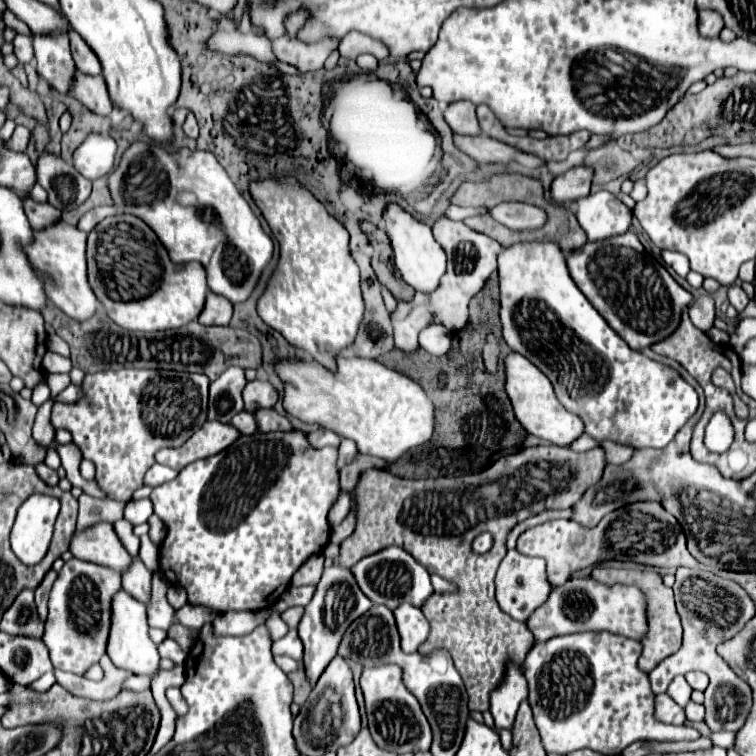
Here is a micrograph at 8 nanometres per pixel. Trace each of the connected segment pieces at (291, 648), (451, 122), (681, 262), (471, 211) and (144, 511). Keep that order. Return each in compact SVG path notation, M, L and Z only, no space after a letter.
M290 630L284 638L276 640L272 644L272 652L274 652L274 656L284 654L284 656L290 656L294 660L302 660L302 642L300 642L298 632L296 630Z
M454 102L444 110L444 120L456 134L480 136L482 128L476 118L476 106L472 102Z
M662 250L662 260L664 260L668 266L672 266L672 270L674 270L678 276L686 276L686 274L690 272L686 256L682 256L680 252L674 252L674 250Z
M450 206L446 216L450 220L466 220L470 216L478 216L478 214L488 214L488 208L472 208L472 206Z
M142 498L142 500L130 500L124 506L124 518L130 524L144 524L150 516L152 516L152 500L150 498Z

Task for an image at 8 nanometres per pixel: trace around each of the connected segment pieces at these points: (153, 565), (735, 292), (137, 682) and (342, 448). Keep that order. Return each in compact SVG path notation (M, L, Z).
M144 534L140 540L142 540L142 546L140 546L140 558L144 560L146 568L156 570L156 568L158 568L158 546L150 540L148 534Z
M730 286L730 288L728 288L728 300L730 300L730 304L732 304L738 312L742 312L742 310L748 306L748 302L750 302L750 298L748 298L748 294L744 292L742 286Z
M146 675L128 676L128 678L122 682L122 688L124 688L124 690L132 690L132 692L148 690L148 688L150 688L150 678Z
M349 439L342 440L338 449L338 469L350 464L356 457L358 449L356 444Z

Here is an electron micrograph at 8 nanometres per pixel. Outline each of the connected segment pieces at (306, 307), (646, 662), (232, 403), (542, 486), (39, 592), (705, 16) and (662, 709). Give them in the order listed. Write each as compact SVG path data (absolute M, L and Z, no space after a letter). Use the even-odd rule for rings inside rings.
M294 178L284 180L262 180L250 184L250 194L266 218L272 234L280 242L280 262L278 268L268 282L268 290L258 300L260 318L274 330L278 330L294 348L308 352L316 362L336 372L336 358L342 350L354 344L354 336L358 336L358 328L364 320L364 300L360 290L360 272L358 264L350 256L348 248L348 232L346 228L332 218L326 208L306 192Z
M596 566L592 570L592 580L596 582L602 582L606 586L614 586L616 582L620 584L626 584L626 586L638 586L644 596L646 596L646 604L648 604L648 612L646 612L646 618L648 618L648 630L646 634L642 636L642 656L638 660L638 668L644 670L644 672L652 672L658 662L662 662L664 658L668 658L670 654L678 652L680 644L682 644L682 622L680 622L680 616L676 612L676 606L674 606L674 594L672 594L672 588L664 586L662 584L662 578L658 572L642 572L642 570L612 570L612 568L600 568Z
M230 366L218 380L210 384L210 406L208 406L208 420L220 420L230 422L234 414L238 414L244 408L242 402L242 390L246 386L244 368Z
M534 446L522 448L510 456L496 460L488 470L478 474L454 476L454 478L428 478L428 480L406 480L390 474L388 470L370 470L362 474L358 488L354 490L358 502L358 524L352 536L348 536L340 544L340 566L352 568L360 558L376 554L388 546L400 546L408 554L412 554L430 574L438 574L446 580L458 584L456 594L438 594L434 592L422 606L424 616L430 622L430 636L420 646L420 650L448 650L452 654L454 666L460 672L468 696L470 710L484 712L489 710L490 694L506 676L506 666L514 662L520 670L524 670L526 654L534 644L534 636L524 622L518 622L506 616L494 598L494 576L500 560L506 556L506 532L514 528L514 524L550 510L550 508L572 508L586 492L586 488L598 484L602 478L602 468L606 466L604 450L594 448L588 452L574 452L570 448L560 446ZM480 532L490 532L494 536L494 546L486 554L474 554L470 550L472 540Z
M50 570L50 572L44 576L44 580L42 580L40 586L36 588L36 606L38 606L40 618L46 618L46 614L48 614L50 588L52 588L56 576L58 576L58 572L56 572L56 570Z
M700 10L700 18L698 18L698 32L700 32L700 36L718 38L722 28L724 28L724 22L722 22L722 16L718 12Z
M658 694L656 696L656 712L654 712L654 716L664 724L682 724L686 720L684 710L668 694Z

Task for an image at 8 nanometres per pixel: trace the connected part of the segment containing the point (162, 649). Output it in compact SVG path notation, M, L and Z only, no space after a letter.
M166 638L158 646L158 652L160 652L162 658L172 658L176 664L184 664L184 660L186 660L186 654L182 652L182 648L174 640L170 640L170 638Z

